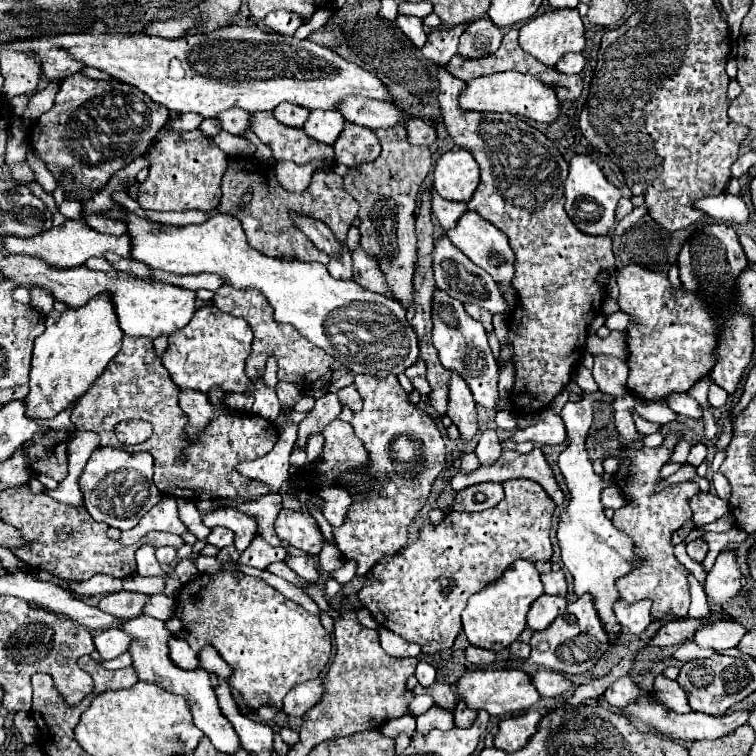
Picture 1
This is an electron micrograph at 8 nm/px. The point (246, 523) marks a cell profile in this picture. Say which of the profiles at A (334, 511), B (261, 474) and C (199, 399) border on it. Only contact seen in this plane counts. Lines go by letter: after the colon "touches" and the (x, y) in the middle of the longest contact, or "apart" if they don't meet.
A: apart
B: apart
C: apart

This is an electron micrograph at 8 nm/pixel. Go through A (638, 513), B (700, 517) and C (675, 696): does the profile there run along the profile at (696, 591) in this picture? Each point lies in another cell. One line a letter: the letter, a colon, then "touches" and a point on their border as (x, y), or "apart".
A: touches (689, 592)
B: apart
C: apart

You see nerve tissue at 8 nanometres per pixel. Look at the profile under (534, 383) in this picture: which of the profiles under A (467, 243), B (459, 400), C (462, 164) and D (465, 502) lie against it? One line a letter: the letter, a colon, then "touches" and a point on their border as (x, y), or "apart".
A: touches (505, 235)
B: apart
C: touches (477, 165)
D: apart

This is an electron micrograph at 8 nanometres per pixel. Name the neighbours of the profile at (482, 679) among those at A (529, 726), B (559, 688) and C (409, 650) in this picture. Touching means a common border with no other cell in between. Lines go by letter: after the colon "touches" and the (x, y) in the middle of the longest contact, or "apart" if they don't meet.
A: touches (516, 714)
B: touches (535, 685)
C: apart

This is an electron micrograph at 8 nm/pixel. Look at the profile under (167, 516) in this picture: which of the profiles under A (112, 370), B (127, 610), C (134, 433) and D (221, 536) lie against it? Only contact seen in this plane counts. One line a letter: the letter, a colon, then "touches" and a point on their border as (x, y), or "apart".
A: touches (169, 495)
B: apart
C: apart
D: apart

